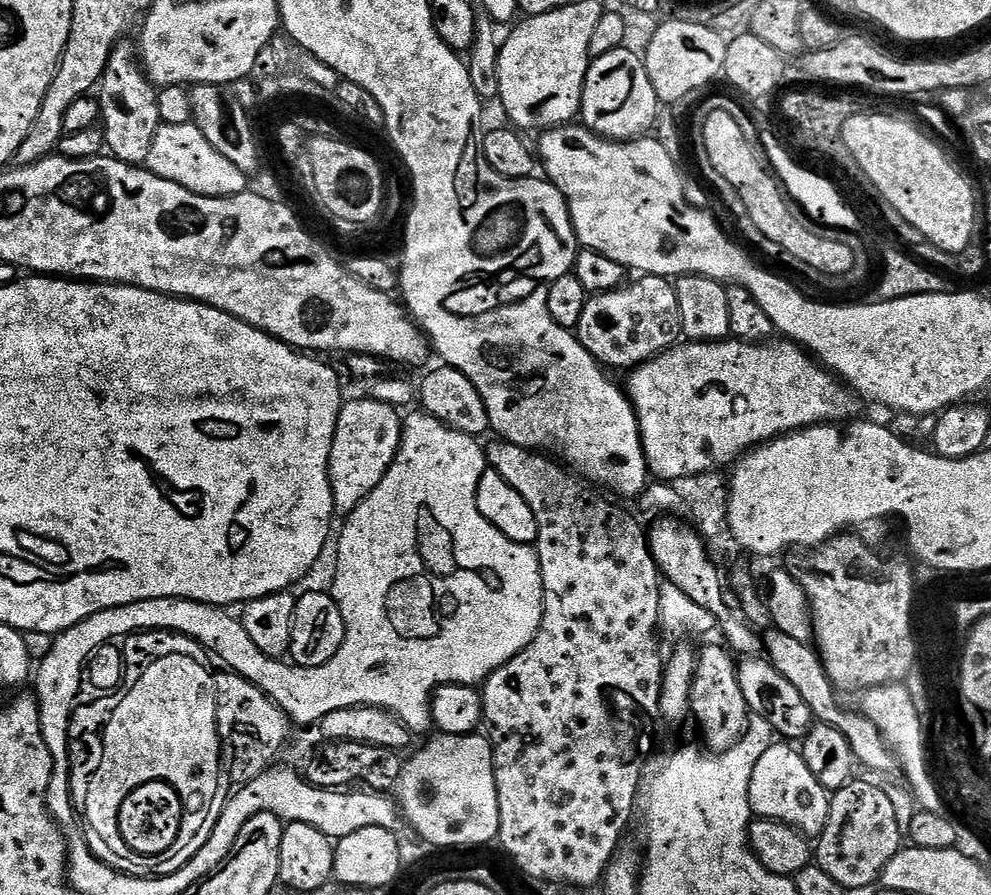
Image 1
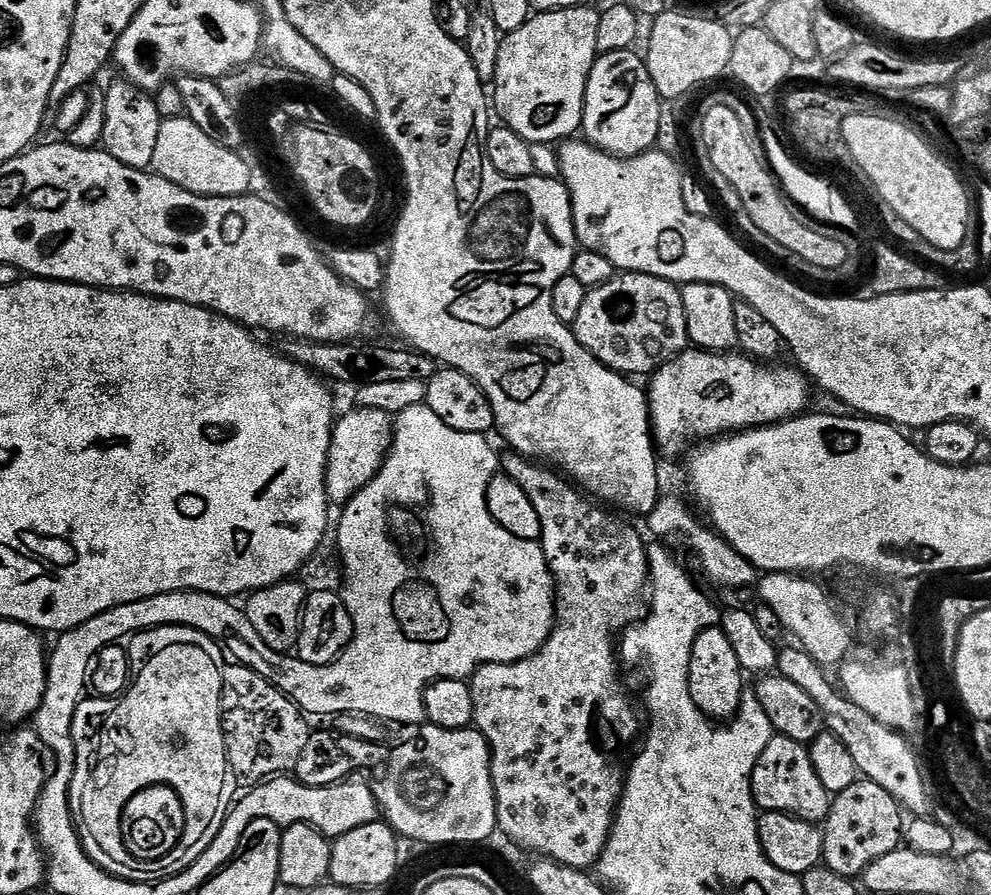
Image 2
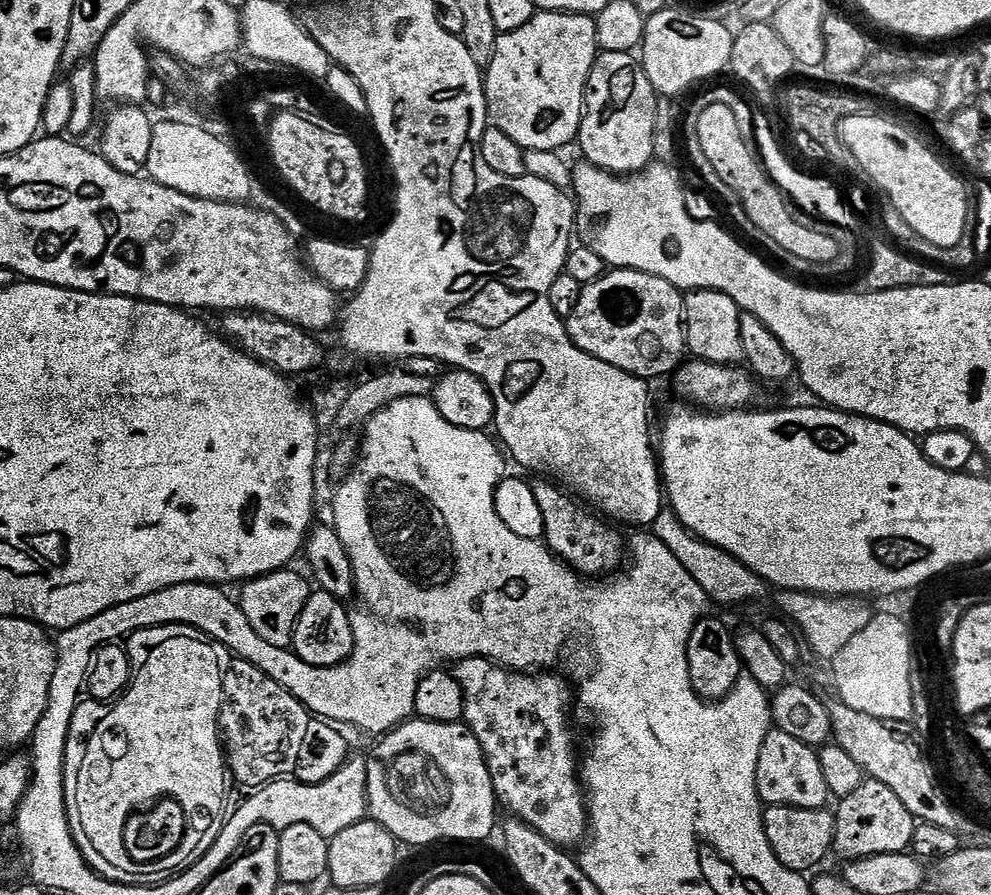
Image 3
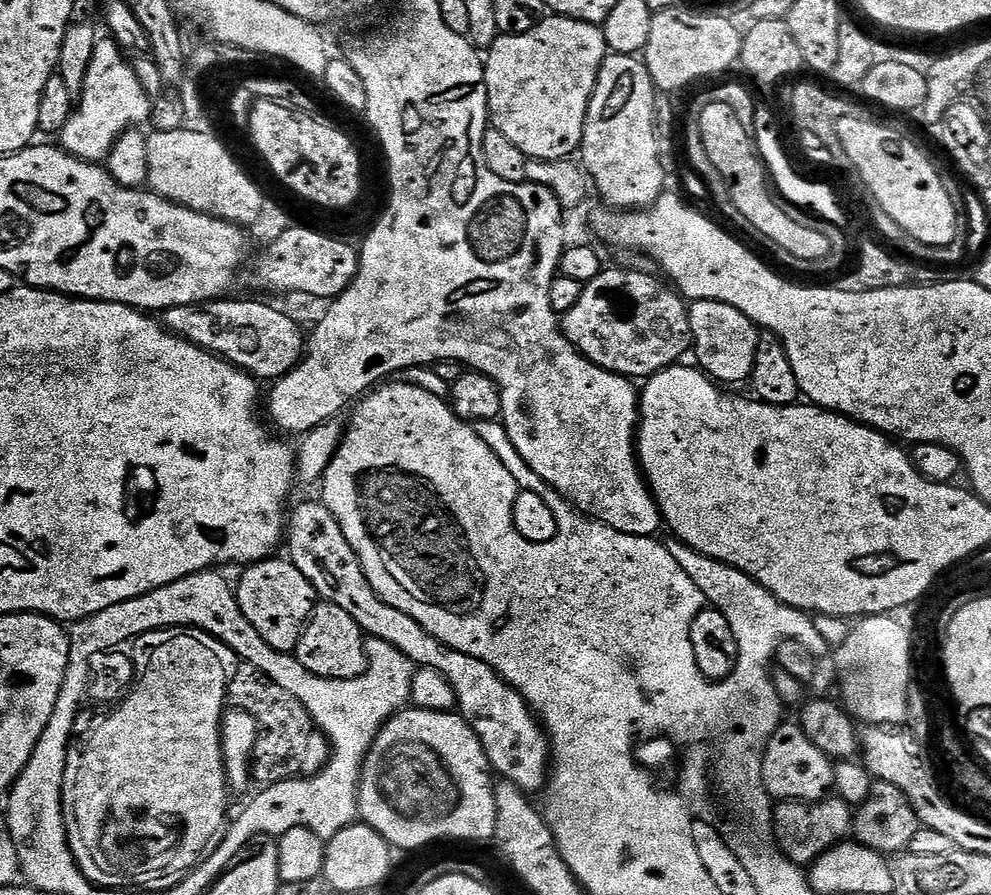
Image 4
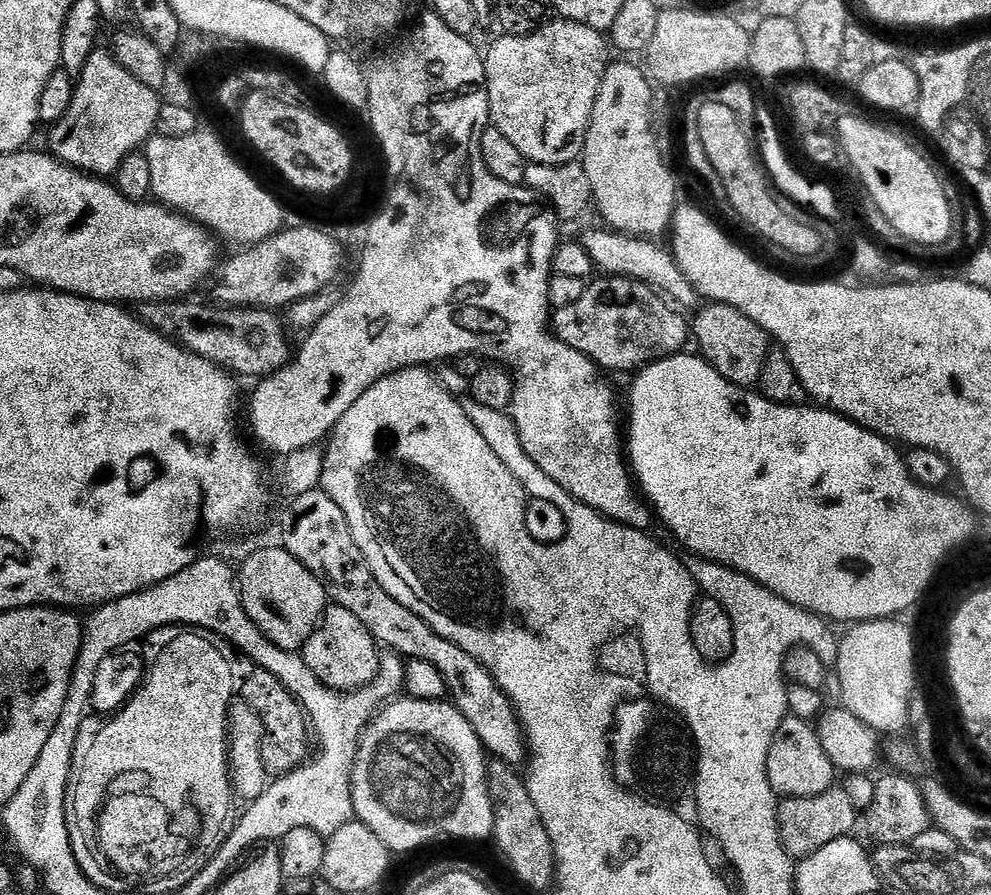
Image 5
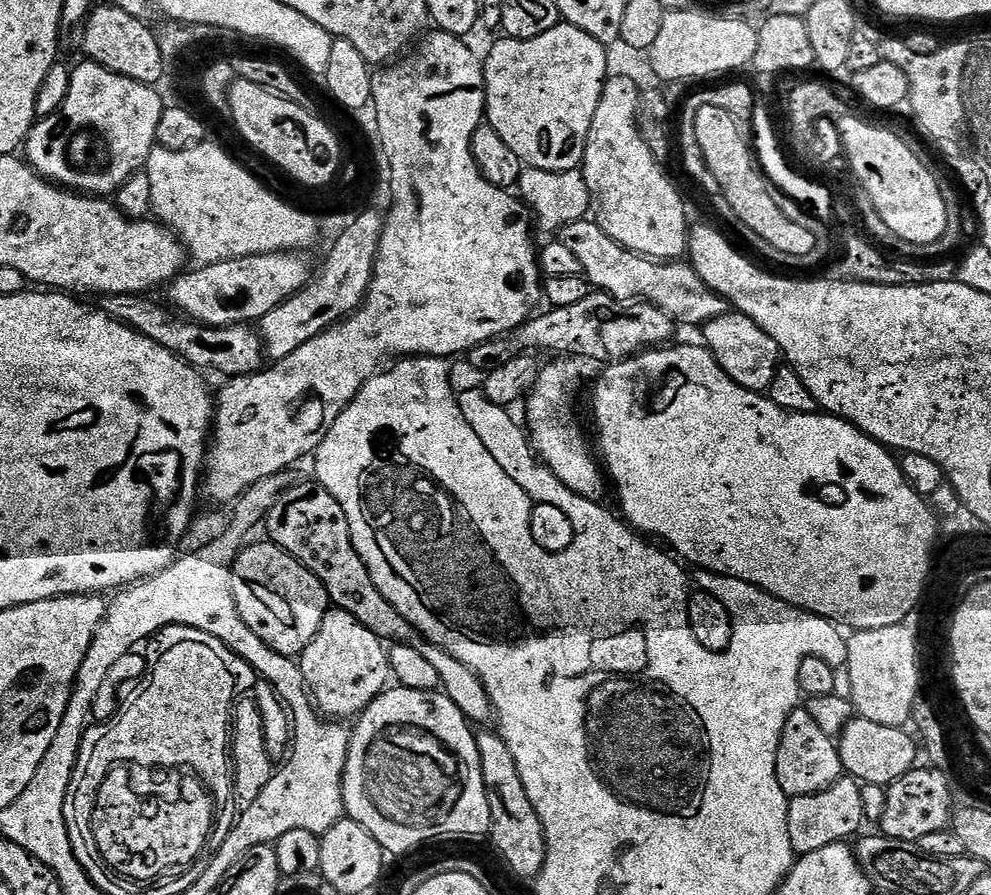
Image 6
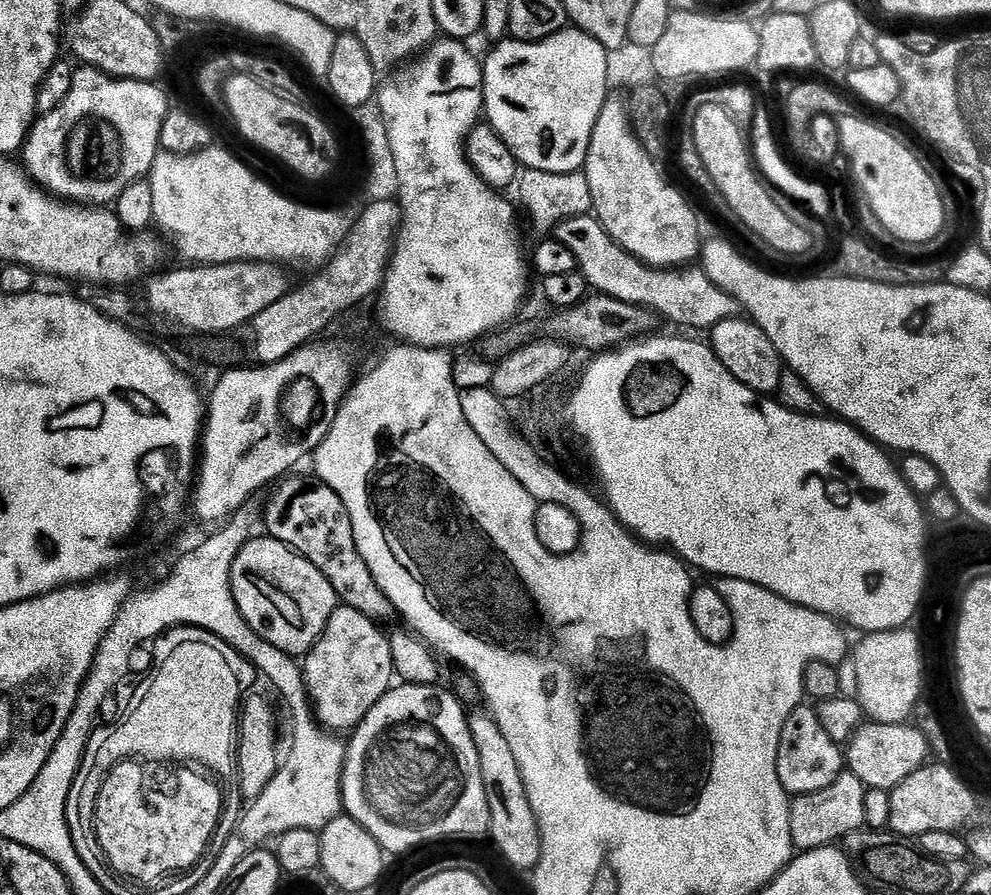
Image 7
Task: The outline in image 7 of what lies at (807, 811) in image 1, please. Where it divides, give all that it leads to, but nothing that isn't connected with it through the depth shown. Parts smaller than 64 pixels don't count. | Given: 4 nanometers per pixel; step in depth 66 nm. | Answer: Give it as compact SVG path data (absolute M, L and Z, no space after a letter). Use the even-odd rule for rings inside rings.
M801 706L795 708L782 726L782 738L778 742L778 778L788 791L789 797L795 798L826 790L840 777L846 768L846 756L841 745L826 734L820 721L819 711L815 707Z

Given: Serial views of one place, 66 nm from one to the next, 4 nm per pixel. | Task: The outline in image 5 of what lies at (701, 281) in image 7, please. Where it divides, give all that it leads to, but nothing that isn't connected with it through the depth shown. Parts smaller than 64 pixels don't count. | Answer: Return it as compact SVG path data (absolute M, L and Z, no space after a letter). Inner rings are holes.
M600 228L586 233L582 237L582 243L586 254L590 254L593 265L599 271L601 268L601 273L610 276L625 276L627 280L637 280L643 284L648 284L657 292L666 294L667 299L681 309L689 310L688 308L693 307L692 309L695 309L697 307L698 293L696 288L690 282L690 278L686 278L686 274L682 274L676 257L672 255L667 247L659 248L656 245L659 243L652 238L630 236L622 232Z

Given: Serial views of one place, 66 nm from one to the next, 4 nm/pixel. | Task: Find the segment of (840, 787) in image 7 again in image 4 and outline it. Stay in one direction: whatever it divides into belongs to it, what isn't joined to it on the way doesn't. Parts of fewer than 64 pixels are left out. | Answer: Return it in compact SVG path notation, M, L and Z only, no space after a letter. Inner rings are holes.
M839 798L816 800L813 804L807 804L801 800L781 800L772 810L772 829L776 835L776 844L784 851L786 859L793 860L801 866L811 866L822 854L835 848L851 833L853 815L850 805Z

